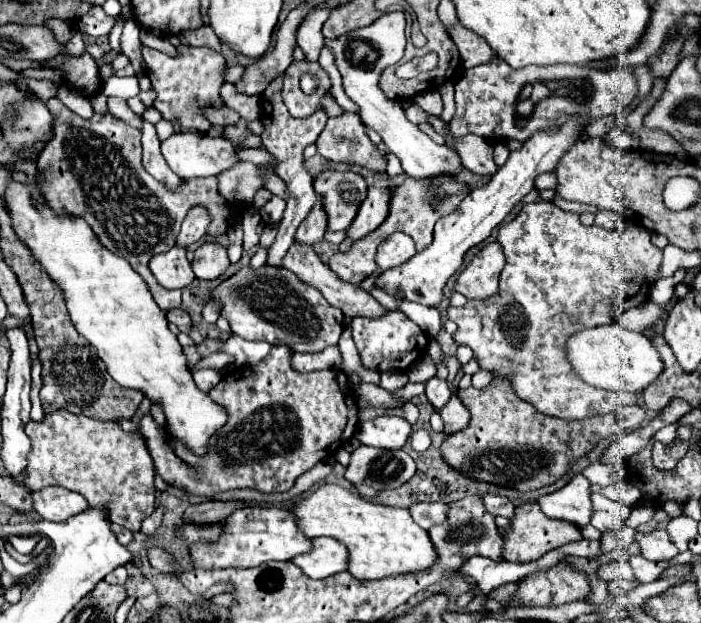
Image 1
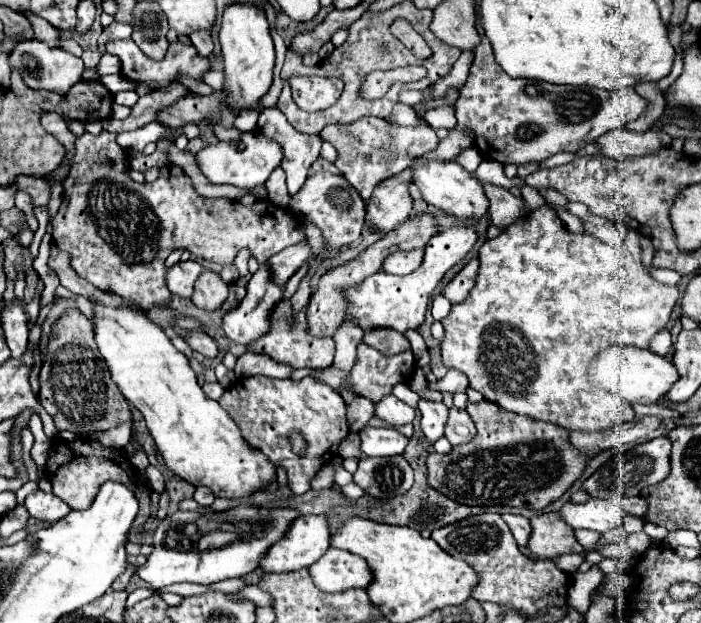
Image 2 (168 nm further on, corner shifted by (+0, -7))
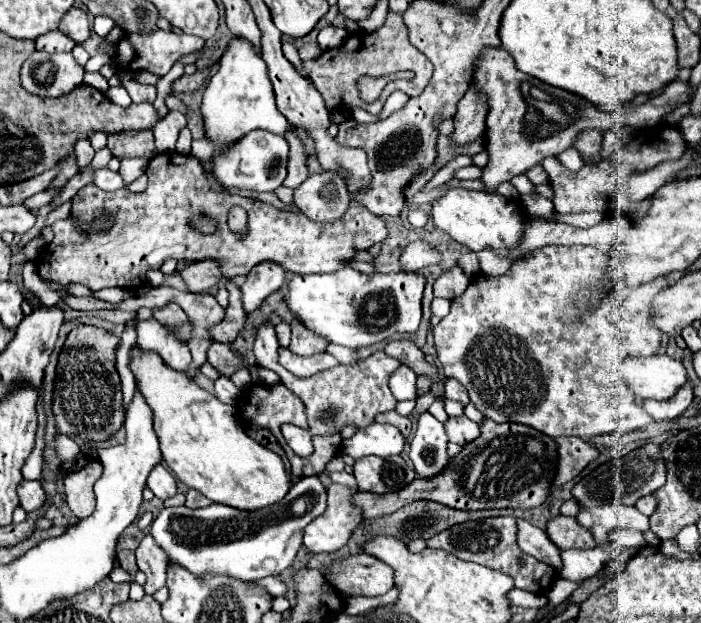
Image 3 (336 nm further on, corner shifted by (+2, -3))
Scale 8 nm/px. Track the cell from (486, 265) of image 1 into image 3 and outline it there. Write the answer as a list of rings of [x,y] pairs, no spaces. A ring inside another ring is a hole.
[[[454,266],[446,270],[442,276],[438,276],[438,280],[434,282],[434,296],[452,300],[460,296],[468,284],[470,284],[470,278],[464,274],[464,270],[460,266]]]

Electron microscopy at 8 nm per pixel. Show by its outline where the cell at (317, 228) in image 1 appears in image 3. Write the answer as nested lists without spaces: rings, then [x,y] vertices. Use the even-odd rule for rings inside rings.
[[[264,262],[264,264],[258,264],[256,268],[252,268],[246,284],[242,284],[244,310],[246,312],[256,310],[264,298],[268,298],[272,292],[280,290],[284,280],[286,280],[286,272],[278,264]]]

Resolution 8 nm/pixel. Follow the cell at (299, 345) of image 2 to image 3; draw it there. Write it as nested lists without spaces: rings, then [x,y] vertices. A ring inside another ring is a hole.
[[[280,348],[278,360],[286,370],[290,370],[294,376],[300,376],[300,378],[314,376],[326,368],[338,366],[336,358],[332,358],[332,354],[328,354],[328,352],[320,352],[316,356],[302,358],[302,356],[296,356],[290,348]]]

